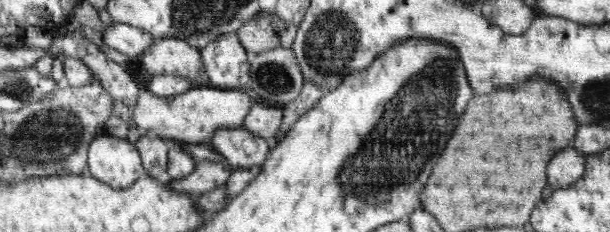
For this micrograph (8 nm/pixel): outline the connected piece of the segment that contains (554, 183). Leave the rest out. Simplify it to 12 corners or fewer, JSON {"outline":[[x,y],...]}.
{"outline":[[571,145],[547,165],[547,184],[570,187],[583,175],[585,155]]}

